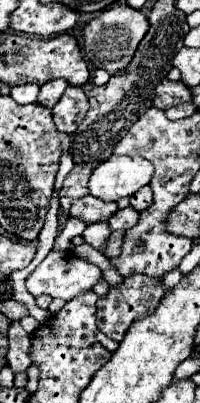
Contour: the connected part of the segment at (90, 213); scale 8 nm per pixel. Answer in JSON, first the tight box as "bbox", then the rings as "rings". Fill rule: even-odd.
{"bbox":[68,195,118,223],"rings":[[[92,195],[80,197],[76,201],[72,201],[68,215],[70,217],[78,217],[86,223],[96,223],[96,221],[108,221],[110,215],[114,215],[118,211],[116,203],[104,203],[102,199],[96,199]]]}

